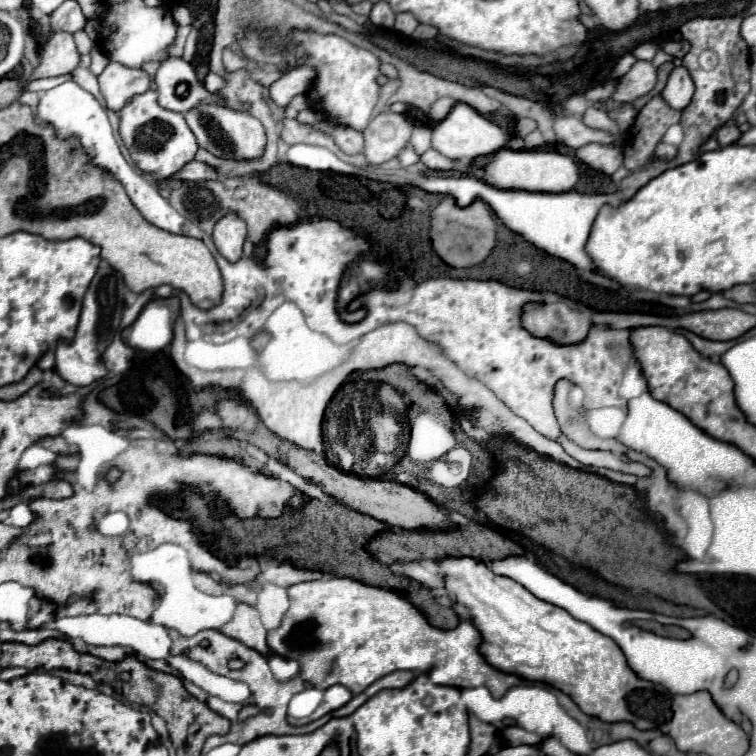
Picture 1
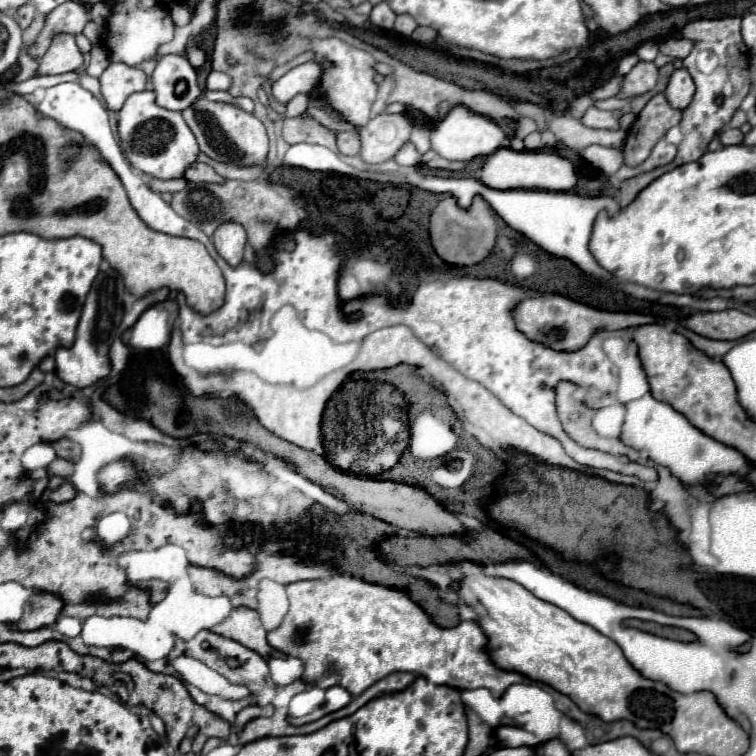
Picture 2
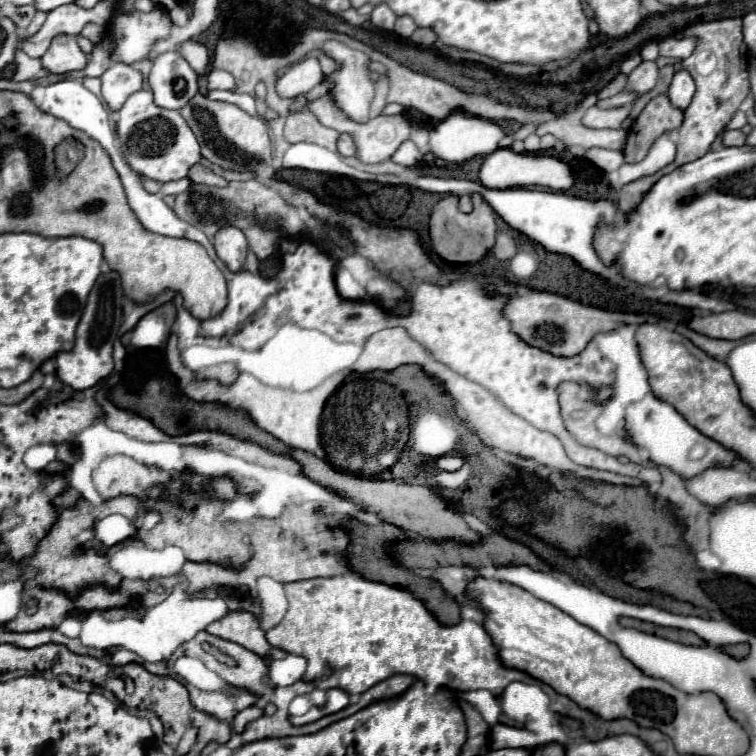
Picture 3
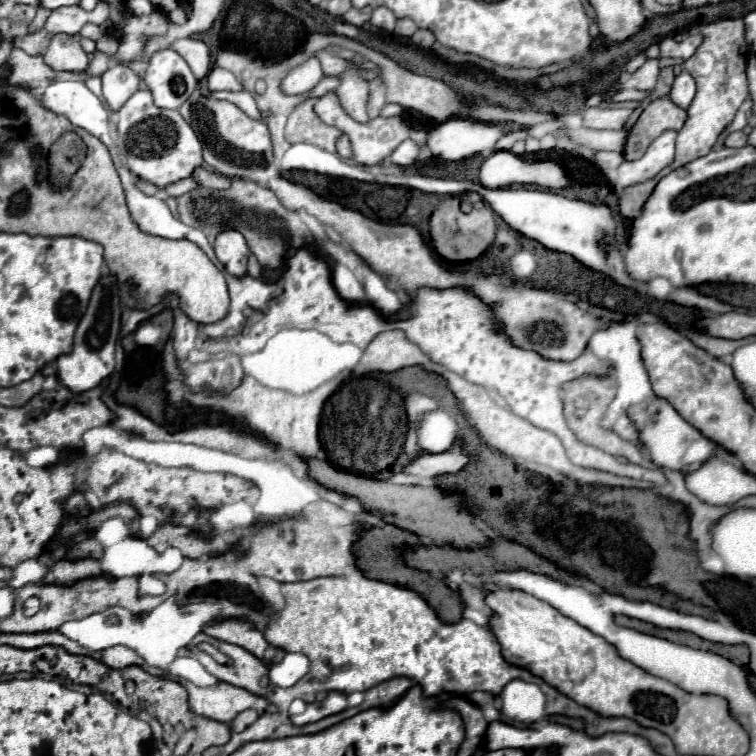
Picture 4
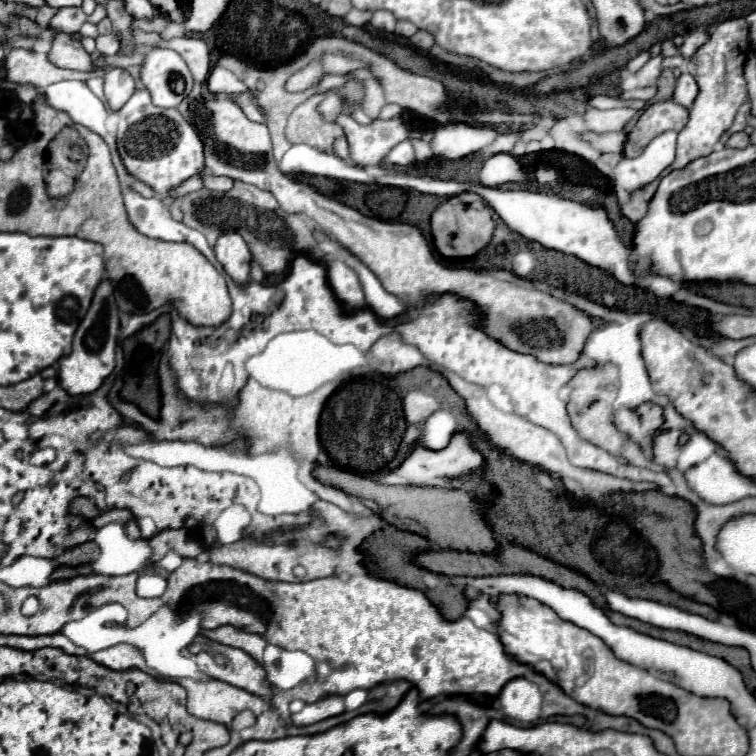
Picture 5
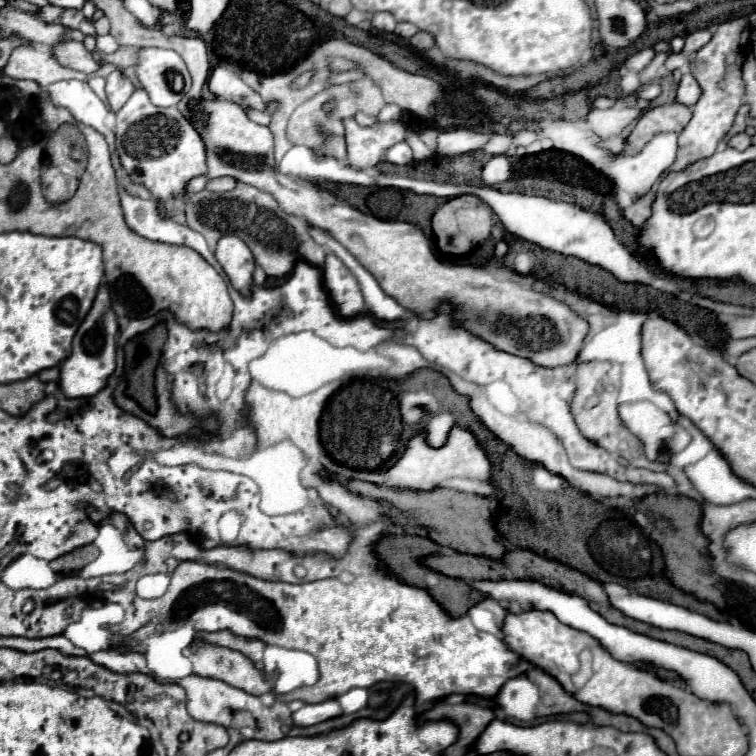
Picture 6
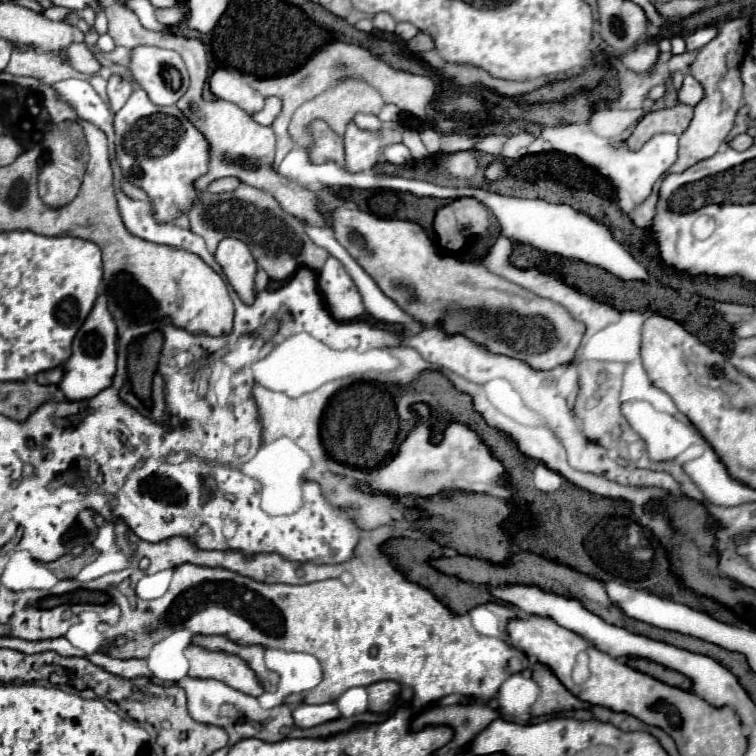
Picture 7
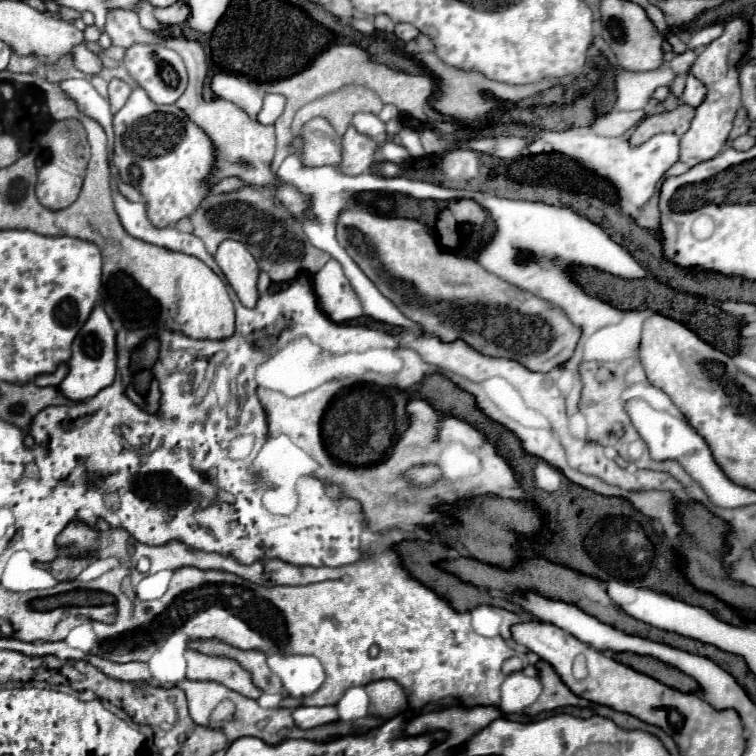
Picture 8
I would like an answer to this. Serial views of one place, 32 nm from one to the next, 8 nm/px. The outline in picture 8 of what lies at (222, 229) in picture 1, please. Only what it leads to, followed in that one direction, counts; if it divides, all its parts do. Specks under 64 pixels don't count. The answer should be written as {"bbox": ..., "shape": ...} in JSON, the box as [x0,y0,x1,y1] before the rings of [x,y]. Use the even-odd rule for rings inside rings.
{"bbox":[214,240,258,308],"shape":[[[224,240],[218,246],[218,252],[214,256],[220,270],[224,272],[228,284],[238,294],[240,302],[244,306],[254,308],[258,302],[258,262],[248,252],[248,248],[242,242],[236,240]]]}

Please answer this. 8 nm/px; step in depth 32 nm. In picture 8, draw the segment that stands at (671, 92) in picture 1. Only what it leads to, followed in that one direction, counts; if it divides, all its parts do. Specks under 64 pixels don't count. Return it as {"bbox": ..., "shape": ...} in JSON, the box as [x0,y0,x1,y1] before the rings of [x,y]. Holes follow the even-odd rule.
{"bbox":[684,76,706,108],"shape":[[[688,76],[686,80],[686,88],[684,88],[684,104],[692,106],[692,108],[698,108],[706,98],[706,86],[702,86],[702,82],[698,82],[698,78],[694,76]]]}

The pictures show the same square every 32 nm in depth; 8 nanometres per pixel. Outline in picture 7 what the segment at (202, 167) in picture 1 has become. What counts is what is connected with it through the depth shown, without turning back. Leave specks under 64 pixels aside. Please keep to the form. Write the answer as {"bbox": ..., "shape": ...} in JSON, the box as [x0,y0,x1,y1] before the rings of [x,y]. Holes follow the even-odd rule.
{"bbox":[208,178,242,192],"shape":[[[220,178],[208,186],[208,192],[230,192],[236,190],[242,182],[238,178]]]}

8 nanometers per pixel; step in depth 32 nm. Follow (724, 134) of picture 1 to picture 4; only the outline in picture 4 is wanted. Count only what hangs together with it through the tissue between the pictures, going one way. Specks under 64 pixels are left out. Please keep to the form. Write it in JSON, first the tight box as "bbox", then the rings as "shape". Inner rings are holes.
{"bbox":[724,132,748,148],"shape":[[[732,132],[732,134],[728,134],[724,144],[728,148],[744,148],[748,144],[748,136],[744,132]]]}

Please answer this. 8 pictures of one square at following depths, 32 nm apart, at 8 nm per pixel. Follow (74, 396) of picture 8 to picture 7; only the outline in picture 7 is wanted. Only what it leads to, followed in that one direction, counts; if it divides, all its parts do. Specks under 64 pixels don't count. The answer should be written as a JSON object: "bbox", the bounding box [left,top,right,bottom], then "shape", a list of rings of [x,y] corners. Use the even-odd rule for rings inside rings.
{"bbox":[58,294,116,400],"shape":[[[102,294],[82,328],[78,330],[74,342],[72,342],[72,356],[64,364],[64,378],[58,384],[60,390],[68,400],[86,400],[96,396],[100,390],[108,388],[112,384],[114,372],[116,372],[116,326],[114,318],[110,316],[106,308],[106,296]]]}

